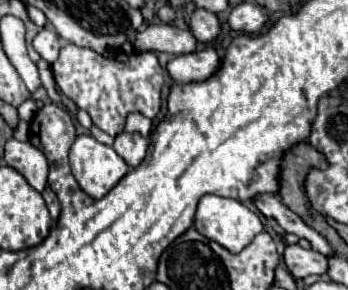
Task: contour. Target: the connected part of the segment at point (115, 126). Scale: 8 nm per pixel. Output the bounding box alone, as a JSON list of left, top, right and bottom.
[52,44,164,136]

